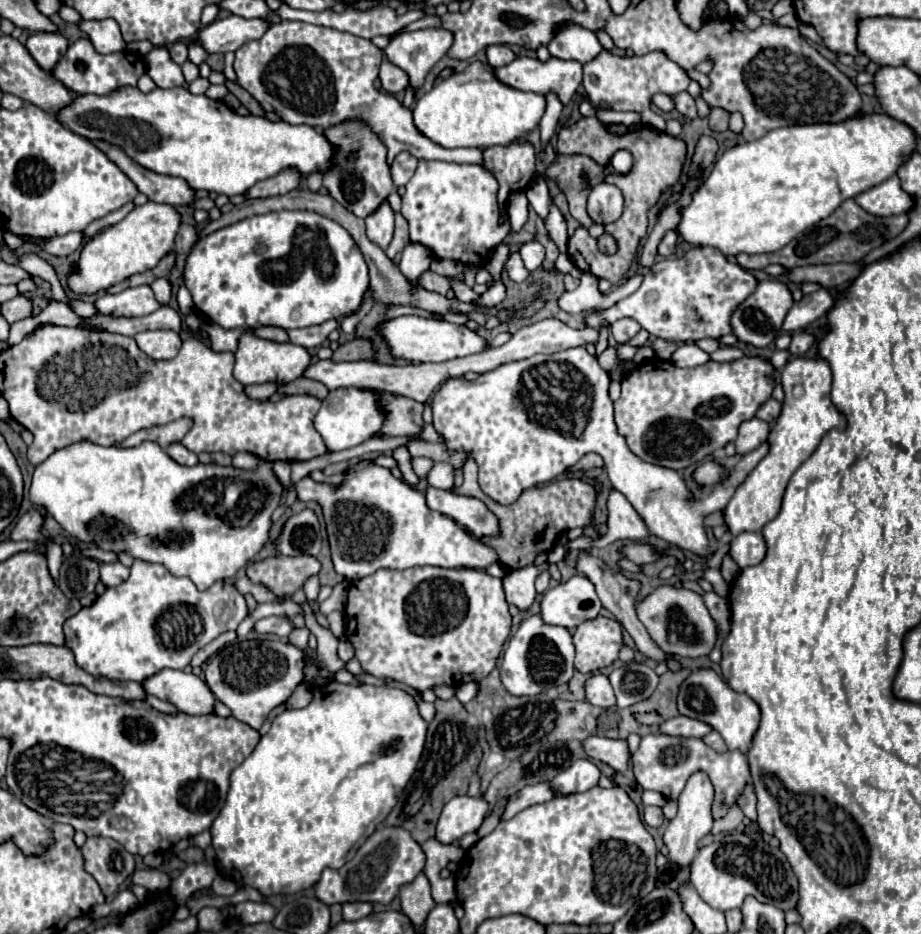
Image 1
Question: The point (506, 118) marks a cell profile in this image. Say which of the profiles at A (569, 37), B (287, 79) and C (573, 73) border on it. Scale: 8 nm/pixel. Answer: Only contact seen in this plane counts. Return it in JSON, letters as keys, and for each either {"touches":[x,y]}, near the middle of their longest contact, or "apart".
{"A":"apart","B":{"touches":[436,142]},"C":{"touches":[512,86]}}

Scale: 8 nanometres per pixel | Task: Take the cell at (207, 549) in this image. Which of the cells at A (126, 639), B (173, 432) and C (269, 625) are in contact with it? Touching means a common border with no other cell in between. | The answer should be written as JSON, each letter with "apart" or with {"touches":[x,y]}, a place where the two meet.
{"A":{"touches":[182,576]},"B":{"touches":[142,442]},"C":"apart"}

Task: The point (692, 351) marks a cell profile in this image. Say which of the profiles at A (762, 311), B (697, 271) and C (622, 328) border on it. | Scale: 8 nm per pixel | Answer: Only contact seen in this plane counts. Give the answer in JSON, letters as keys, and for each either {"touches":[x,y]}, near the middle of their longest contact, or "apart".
{"A":"apart","B":{"touches":[686,342]},"C":"apart"}

